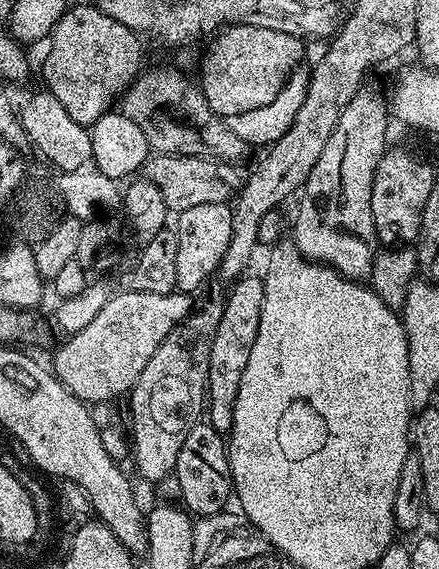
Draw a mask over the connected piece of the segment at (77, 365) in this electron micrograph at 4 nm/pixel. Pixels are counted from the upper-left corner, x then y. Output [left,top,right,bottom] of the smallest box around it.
[50,289,193,403]

